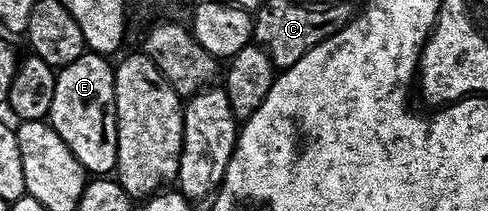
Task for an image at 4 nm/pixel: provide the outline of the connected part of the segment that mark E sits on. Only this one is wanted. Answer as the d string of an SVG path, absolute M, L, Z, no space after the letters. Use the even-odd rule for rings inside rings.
M85 51L76 62L57 69L56 94L52 94L52 110L48 123L64 138L64 146L76 154L87 173L110 174L118 167L116 158L116 102L114 101L114 69L105 55Z

